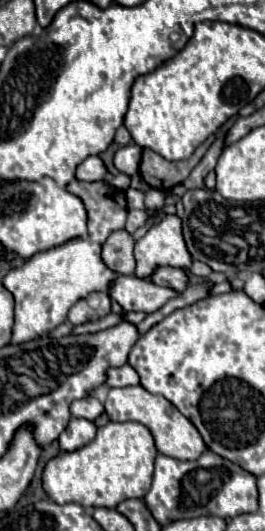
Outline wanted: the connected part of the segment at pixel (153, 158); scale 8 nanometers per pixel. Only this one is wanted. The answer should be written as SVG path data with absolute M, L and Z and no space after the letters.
M214 135L208 137L194 153L192 157L184 159L184 161L166 161L164 157L160 157L158 153L154 153L152 149L144 149L142 155L142 163L140 163L140 175L142 179L160 191L168 191L176 185L180 185L190 171L200 163L200 159L204 157L204 153L208 151L208 147L214 143Z

